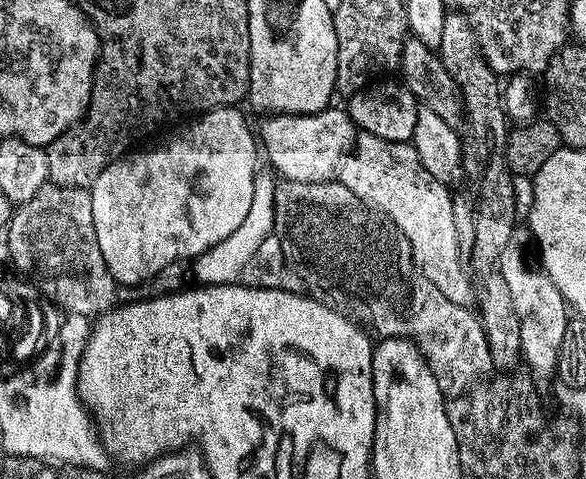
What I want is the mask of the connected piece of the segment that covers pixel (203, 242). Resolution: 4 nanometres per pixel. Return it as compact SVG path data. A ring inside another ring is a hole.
M223 106L217 110L201 113L197 118L200 119L190 123L189 126L182 127L173 138L166 139L161 146L156 146L153 150L137 149L135 152L129 152L124 157L111 162L90 187L92 207L94 208L94 232L96 233L96 243L100 249L100 262L108 269L109 276L107 275L107 277L113 283L115 283L114 281L120 282L116 284L121 287L143 286L144 283L150 282L158 272L162 272L162 268L166 268L166 264L191 260L202 252L214 248L214 244L218 244L218 240L226 240L226 236L230 236L230 232L235 232L241 226L243 218L250 212L250 200L254 200L254 180L258 173L258 167L256 167L258 138L253 127L252 130L248 127L243 112L236 106Z

